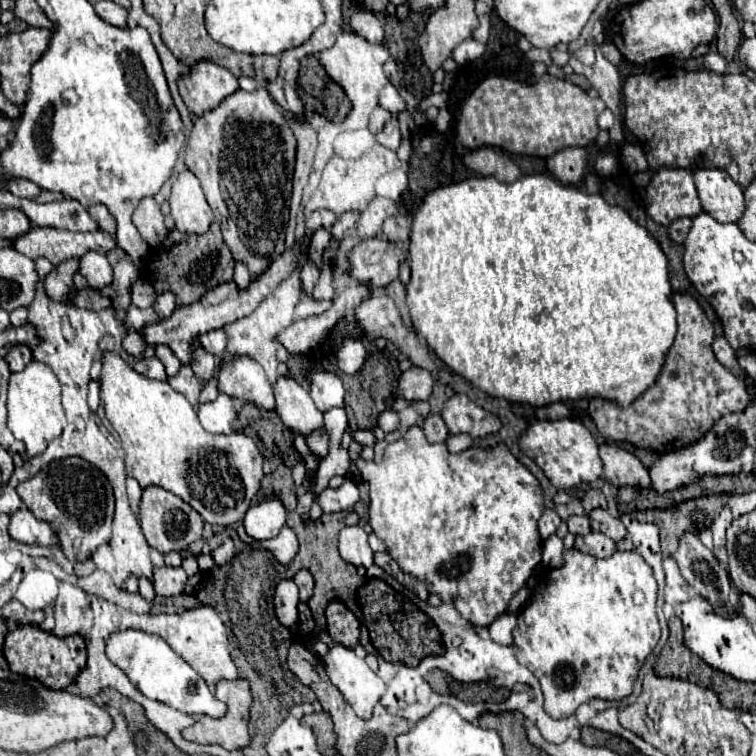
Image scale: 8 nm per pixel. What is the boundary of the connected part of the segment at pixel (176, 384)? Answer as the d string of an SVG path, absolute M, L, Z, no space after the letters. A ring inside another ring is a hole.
M181 366L181 370L177 372L177 376L167 378L167 382L169 382L169 386L173 390L181 392L189 400L189 404L195 406L199 402L199 394L201 394L203 384L199 382L199 378L193 374L193 370L189 366Z

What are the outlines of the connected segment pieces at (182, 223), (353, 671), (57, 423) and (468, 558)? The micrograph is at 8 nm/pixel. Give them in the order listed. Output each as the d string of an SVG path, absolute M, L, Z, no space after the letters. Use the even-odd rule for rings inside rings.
M189 170L177 174L169 198L175 228L183 234L205 234L213 222L213 210L205 200L199 180Z
M339 644L329 648L323 664L327 676L353 706L355 714L359 714L359 718L371 718L373 706L387 690L385 682L351 648Z
M29 362L23 372L13 372L9 380L9 398L7 398L7 410L9 418L7 424L17 440L23 440L27 446L27 456L33 458L41 454L51 440L55 440L67 420L61 406L61 386L55 378L53 370L49 366L43 366L41 362Z
M411 426L399 440L395 440L393 444L387 444L385 448L385 454L383 454L383 460L377 464L373 460L357 460L357 466L359 466L359 472L363 476L363 480L369 482L371 486L371 504L369 504L369 524L373 528L373 532L377 534L377 538L383 540L383 544L387 546L387 552L389 556L399 564L399 568L405 572L405 574L411 574L415 578L419 578L421 582L427 584L429 592L437 594L443 602L447 604L453 604L459 614L469 620L471 624L475 626L483 626L487 628L497 616L501 616L503 612L507 612L509 608L509 602L511 598L517 594L519 588L525 586L525 582L529 580L533 568L537 566L537 562L541 562L541 546L543 546L543 540L539 536L539 530L537 530L537 520L541 518L543 514L543 488L539 484L539 480L509 452L509 448L505 444L497 444L497 446L489 446L489 448L467 448L459 454L451 454L447 450L447 444L445 442L437 442L437 444L429 444L423 430L419 426Z

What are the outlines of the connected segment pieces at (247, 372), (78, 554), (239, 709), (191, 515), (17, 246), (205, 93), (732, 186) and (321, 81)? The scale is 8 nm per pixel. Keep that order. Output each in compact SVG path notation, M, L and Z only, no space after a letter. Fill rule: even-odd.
M235 358L223 360L217 370L219 390L227 396L241 398L245 402L253 402L261 410L275 410L275 398L271 384L263 368L251 358Z
M71 456L51 462L33 478L21 482L17 486L17 494L39 520L49 520L59 536L63 552L71 560L83 562L97 550L97 546L111 540L111 522L115 512L111 484L99 468L83 458Z
M219 680L215 696L227 704L227 712L221 718L199 716L193 726L183 730L183 738L199 744L219 744L225 750L239 750L251 742L249 736L249 708L251 708L251 690L247 680Z
M149 486L143 490L141 508L139 508L139 524L149 546L157 548L161 554L169 554L171 550L177 550L177 552L185 550L191 542L199 540L203 532L203 520L199 512L193 510L187 502L183 502L173 492L163 490L159 486Z
M33 226L27 234L15 238L11 248L29 256L29 258L47 258L51 264L61 264L69 258L81 258L89 248L101 254L107 254L115 248L115 240L101 230L95 232L71 232L59 228L39 228Z
M201 60L191 68L189 76L179 80L179 92L195 116L203 114L203 110L211 110L211 106L219 106L223 98L237 90L237 78L227 68L207 60Z
M695 170L695 186L703 210L717 222L737 222L745 212L743 190L725 170Z
M315 56L303 58L301 72L299 72L299 84L301 84L305 94L309 94L311 98L315 98L319 102L321 108L327 106L327 112L323 112L325 118L333 120L337 114L336 120L343 121L350 112L351 103L349 99L345 98L341 101L341 98L345 96L343 88L327 76L325 68L321 66L321 62Z

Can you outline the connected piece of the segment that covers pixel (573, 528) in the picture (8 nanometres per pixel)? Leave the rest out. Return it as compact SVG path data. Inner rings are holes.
M569 516L567 518L567 526L571 534L589 534L591 526L589 526L589 518L587 516Z

